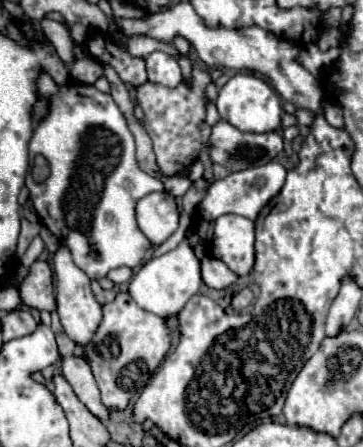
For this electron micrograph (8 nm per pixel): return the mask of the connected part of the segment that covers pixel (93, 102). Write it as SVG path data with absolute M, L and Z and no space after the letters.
M73 80L59 86L57 94L49 98L45 118L41 118L35 126L29 142L29 154L43 154L51 168L51 174L43 184L35 184L27 176L25 184L29 188L35 212L43 226L47 226L57 240L63 240L63 244L71 250L75 264L85 270L91 280L101 280L109 270L119 266L137 268L143 264L143 256L151 242L147 242L143 232L137 228L135 204L139 198L151 192L163 192L163 182L139 168L135 158L135 138L111 94Z

